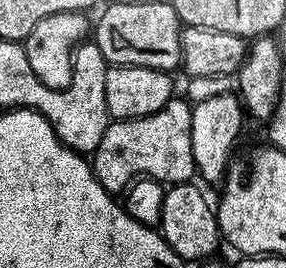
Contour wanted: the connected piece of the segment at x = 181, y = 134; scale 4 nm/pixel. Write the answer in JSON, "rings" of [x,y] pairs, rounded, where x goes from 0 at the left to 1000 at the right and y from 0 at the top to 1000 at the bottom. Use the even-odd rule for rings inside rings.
{"rings":[[[615,358],[524,433],[381,451],[343,552],[318,578],[315,616],[357,701],[406,731],[444,713],[493,657],[577,687],[668,679],[685,649],[689,586],[689,563],[671,552],[671,396]]]}

